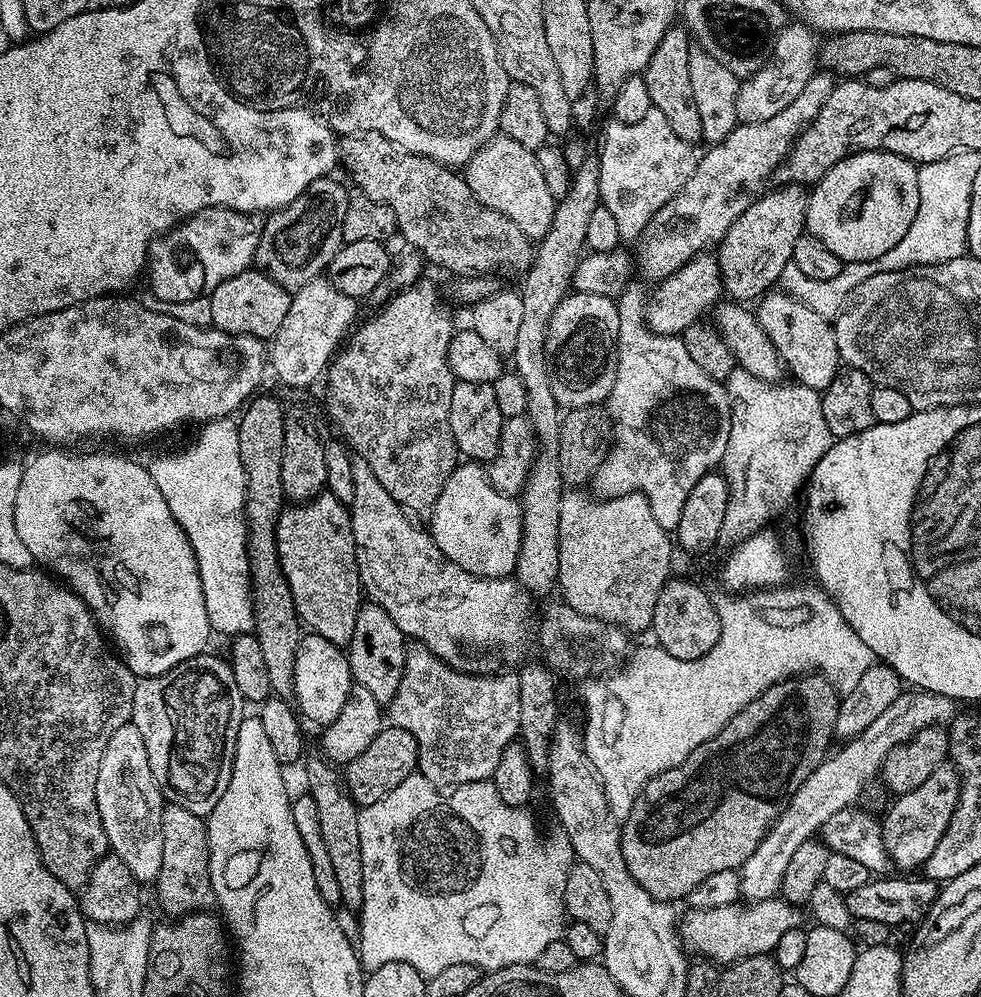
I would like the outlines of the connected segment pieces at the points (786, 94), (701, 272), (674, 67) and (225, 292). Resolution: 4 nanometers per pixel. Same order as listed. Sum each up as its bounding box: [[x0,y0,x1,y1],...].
[[736,22,821,124],[644,250,724,336],[642,27,702,145],[208,270,292,342]]

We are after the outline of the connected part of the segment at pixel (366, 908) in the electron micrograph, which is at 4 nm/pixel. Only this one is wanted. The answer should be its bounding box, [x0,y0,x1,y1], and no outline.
[358,774,574,978]

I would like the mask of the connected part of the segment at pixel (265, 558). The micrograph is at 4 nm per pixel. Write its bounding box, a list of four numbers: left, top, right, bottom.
[238,396,302,701]

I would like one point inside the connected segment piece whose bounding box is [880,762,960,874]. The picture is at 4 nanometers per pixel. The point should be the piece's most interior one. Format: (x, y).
(915, 822)

